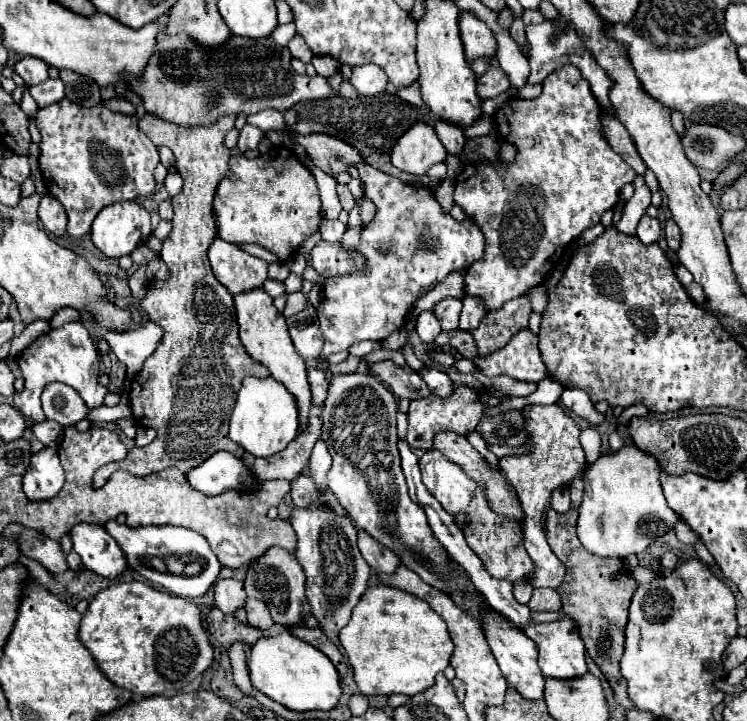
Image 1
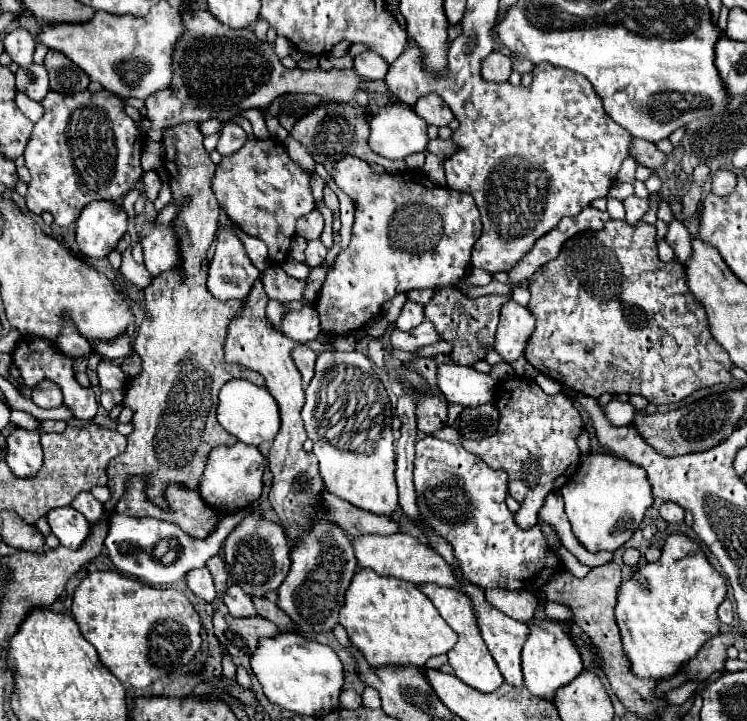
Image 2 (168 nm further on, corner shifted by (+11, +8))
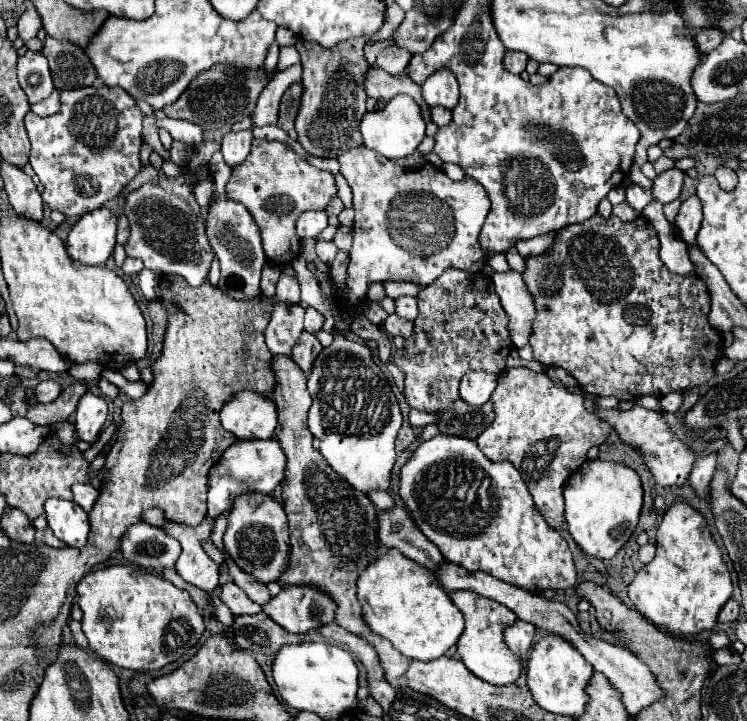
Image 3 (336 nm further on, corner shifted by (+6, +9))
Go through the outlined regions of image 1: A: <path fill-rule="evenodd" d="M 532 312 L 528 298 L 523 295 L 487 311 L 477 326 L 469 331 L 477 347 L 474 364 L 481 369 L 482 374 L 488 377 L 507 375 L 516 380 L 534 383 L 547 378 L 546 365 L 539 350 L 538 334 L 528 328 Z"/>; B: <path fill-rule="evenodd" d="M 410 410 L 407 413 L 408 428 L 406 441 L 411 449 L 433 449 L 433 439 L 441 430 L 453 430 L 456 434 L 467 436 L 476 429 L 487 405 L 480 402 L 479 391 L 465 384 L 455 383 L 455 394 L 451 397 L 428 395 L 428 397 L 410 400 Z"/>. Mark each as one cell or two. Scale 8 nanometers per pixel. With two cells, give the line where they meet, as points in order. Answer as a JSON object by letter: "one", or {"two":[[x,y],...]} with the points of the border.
{"A":{"two":[[527,327],[523,326],[517,330],[499,349],[484,357],[477,357]]},"B":"one"}

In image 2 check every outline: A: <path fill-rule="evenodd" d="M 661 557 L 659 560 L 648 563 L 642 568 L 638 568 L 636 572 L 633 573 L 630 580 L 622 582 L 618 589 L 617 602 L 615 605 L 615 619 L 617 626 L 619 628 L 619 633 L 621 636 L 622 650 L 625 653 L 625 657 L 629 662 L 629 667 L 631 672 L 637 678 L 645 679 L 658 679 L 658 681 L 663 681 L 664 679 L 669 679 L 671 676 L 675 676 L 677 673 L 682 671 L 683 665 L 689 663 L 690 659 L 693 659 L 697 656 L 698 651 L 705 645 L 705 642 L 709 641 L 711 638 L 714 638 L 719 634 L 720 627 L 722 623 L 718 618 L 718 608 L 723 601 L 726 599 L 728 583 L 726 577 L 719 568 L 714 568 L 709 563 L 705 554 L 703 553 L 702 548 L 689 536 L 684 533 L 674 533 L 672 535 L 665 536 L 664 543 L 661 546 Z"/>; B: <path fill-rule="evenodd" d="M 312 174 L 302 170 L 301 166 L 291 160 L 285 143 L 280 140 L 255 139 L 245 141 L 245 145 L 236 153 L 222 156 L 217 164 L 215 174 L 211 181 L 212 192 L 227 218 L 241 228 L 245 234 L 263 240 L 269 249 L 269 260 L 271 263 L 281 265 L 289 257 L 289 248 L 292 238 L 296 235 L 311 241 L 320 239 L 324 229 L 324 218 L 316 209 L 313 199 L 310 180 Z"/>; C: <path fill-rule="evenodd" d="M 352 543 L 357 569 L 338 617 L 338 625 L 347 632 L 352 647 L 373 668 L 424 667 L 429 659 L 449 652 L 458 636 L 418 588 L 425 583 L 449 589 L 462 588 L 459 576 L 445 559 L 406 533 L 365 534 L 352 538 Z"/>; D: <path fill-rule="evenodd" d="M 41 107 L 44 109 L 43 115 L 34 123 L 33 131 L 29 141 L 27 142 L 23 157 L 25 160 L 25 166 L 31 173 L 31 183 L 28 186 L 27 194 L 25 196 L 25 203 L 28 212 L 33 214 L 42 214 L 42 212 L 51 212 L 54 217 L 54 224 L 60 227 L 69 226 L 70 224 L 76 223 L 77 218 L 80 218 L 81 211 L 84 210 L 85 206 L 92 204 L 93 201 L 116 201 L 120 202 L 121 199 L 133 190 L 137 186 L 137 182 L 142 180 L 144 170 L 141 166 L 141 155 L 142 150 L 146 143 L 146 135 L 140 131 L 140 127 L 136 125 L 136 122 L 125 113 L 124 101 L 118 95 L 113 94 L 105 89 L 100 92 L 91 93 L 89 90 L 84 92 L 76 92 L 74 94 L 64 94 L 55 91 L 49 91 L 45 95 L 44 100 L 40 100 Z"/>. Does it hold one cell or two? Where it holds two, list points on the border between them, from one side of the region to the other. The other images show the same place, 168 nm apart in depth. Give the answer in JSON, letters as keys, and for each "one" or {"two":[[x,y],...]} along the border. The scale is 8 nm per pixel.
{"A":"one","B":{"two":[[315,209],[305,213],[296,222],[296,234]]},"C":{"two":[[357,568],[370,567],[381,575],[392,575],[417,585]]},"D":"one"}

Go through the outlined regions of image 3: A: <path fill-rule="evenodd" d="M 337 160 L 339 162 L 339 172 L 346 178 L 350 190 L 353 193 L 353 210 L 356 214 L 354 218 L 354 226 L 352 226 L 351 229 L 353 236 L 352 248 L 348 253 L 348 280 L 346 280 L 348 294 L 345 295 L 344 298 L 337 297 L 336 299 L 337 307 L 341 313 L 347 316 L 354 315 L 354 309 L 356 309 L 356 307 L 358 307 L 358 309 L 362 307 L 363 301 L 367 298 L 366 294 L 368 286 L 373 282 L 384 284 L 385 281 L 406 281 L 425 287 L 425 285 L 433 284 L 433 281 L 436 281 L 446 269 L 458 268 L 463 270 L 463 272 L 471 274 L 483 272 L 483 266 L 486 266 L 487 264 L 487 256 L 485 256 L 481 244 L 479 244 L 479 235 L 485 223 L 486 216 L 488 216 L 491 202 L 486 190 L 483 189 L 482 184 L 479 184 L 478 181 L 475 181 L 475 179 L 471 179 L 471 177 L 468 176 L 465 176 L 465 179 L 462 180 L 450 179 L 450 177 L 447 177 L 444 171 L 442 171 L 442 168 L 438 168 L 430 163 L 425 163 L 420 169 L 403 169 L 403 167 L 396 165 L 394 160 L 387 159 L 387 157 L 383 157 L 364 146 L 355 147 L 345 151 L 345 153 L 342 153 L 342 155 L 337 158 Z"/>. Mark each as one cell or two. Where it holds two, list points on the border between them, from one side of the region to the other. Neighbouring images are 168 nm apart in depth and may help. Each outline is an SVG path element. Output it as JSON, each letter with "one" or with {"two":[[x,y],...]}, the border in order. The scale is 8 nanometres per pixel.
{"A":"one"}

